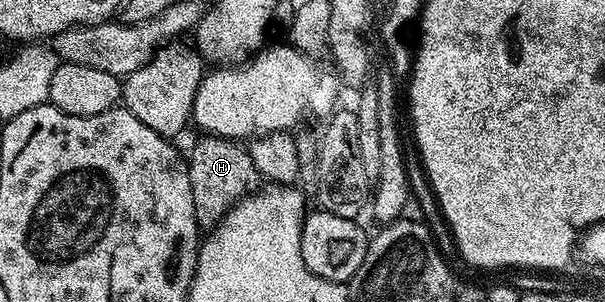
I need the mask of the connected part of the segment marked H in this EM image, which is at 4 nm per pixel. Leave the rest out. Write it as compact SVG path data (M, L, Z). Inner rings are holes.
M208 134L200 138L202 140L195 141L193 149L187 152L187 163L197 219L202 229L209 230L216 221L225 217L237 201L250 195L258 187L259 173L244 143Z

